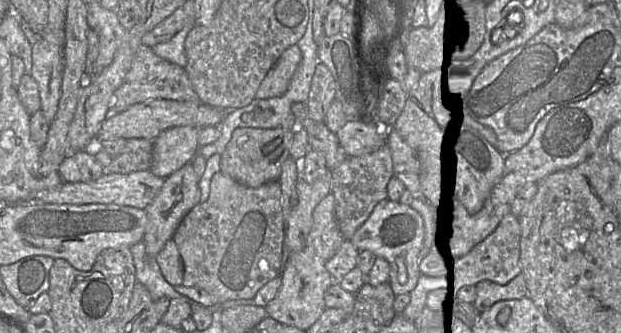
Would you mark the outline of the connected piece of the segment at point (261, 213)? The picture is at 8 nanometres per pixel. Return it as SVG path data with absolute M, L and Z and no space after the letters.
M219 171L211 179L208 199L187 213L172 237L184 266L182 285L205 290L216 300L216 304L251 300L267 282L281 276L285 235L282 190L279 181L252 188Z

